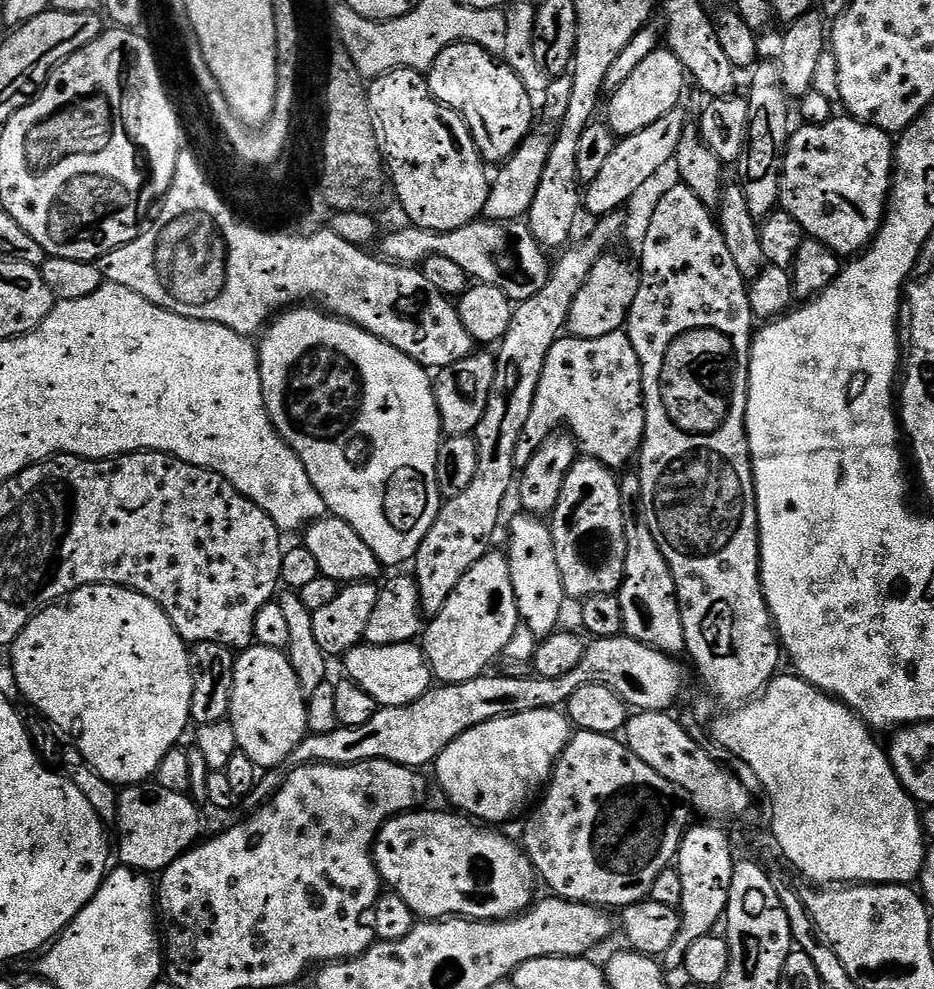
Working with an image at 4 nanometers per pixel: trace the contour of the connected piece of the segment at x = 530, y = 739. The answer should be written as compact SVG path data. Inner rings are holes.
M543 708L530 710L526 714L494 718L466 730L466 734L454 738L454 742L450 742L446 750L442 750L434 765L436 780L440 783L441 790L448 795L449 802L453 804L449 805L453 809L459 810L473 821L500 826L503 820L518 815L532 799L535 801L541 795L542 789L552 778L556 759L564 753L573 735L574 729L560 708Z

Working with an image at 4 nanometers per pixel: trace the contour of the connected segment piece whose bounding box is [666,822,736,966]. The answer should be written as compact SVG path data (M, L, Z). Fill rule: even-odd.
M712 822L701 823L701 828L685 831L684 841L676 851L674 867L682 878L682 902L679 906L680 929L678 938L666 953L676 966L683 965L684 956L698 938L706 938L717 931L716 923L725 919L730 902L730 886L734 882L736 864L732 860L732 844L723 827Z

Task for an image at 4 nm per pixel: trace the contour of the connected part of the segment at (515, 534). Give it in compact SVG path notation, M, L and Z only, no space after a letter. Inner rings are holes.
M519 514L508 528L508 548L506 555L510 566L510 582L514 586L514 598L518 606L521 621L533 631L537 638L552 635L561 627L560 615L564 612L566 597L562 586L562 570L558 570L558 554L554 554L554 538L547 519L539 516Z

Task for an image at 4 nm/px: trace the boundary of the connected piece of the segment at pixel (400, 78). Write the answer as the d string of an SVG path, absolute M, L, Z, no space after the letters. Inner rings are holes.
M391 68L386 74L375 77L367 85L367 90L372 125L380 137L380 151L384 153L395 199L396 196L400 199L400 208L408 215L407 223L431 232L449 232L481 219L490 187L486 161L480 156L465 120L453 108L439 104L432 97L425 73L409 68Z

